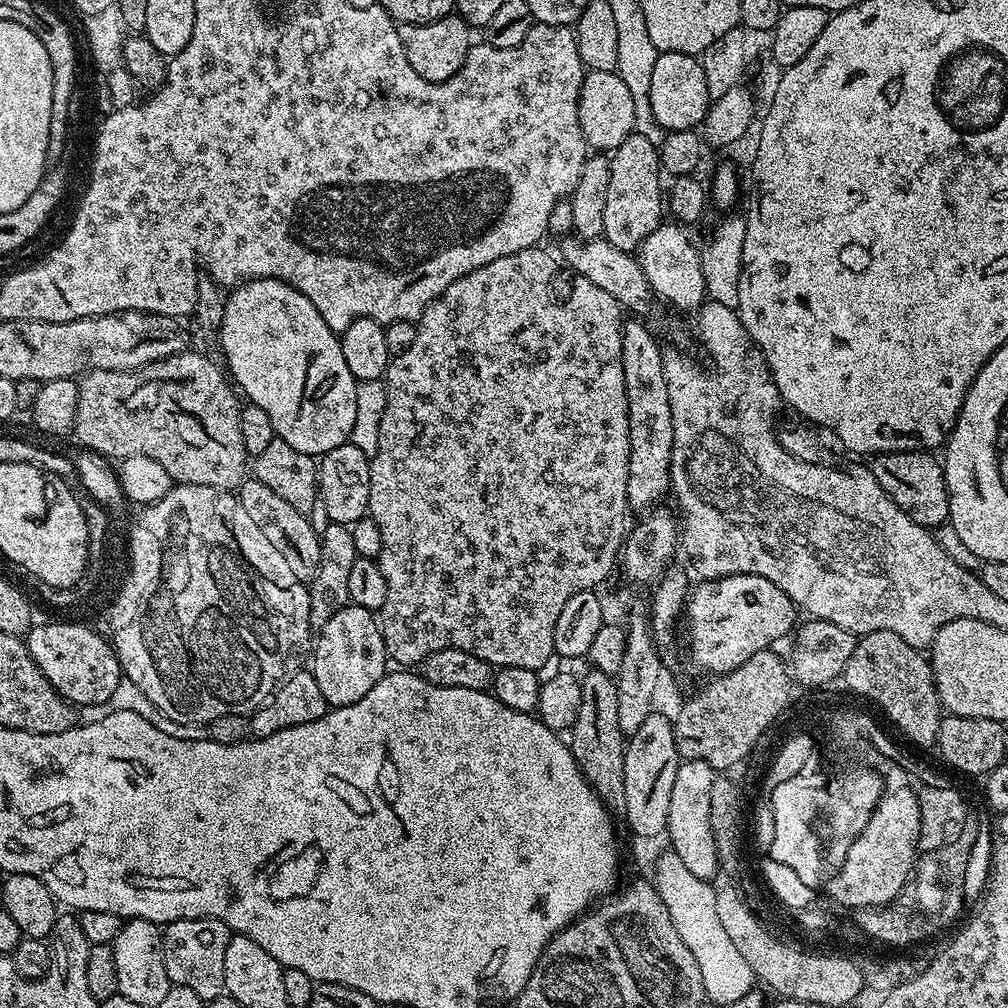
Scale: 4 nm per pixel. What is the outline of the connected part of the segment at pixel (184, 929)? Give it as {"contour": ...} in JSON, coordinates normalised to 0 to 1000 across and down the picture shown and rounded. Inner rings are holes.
{"contour":[[[185,911],[162,918],[161,928],[165,966],[171,971],[172,977],[192,982],[192,986],[204,994],[223,987],[224,938],[231,928],[226,920],[208,911]]]}

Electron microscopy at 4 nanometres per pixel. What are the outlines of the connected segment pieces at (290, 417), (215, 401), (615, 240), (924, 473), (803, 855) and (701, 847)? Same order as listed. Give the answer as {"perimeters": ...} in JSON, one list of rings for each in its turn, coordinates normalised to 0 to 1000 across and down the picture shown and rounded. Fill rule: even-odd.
{"perimeters":[[[[243,278],[227,290],[230,291],[225,291],[222,299],[223,310],[220,312],[216,340],[222,348],[221,360],[225,370],[233,384],[241,392],[242,389],[246,392],[245,400],[260,403],[275,434],[305,452],[316,454],[331,446],[331,442],[346,439],[355,403],[355,379],[343,364],[336,332],[323,323],[323,315],[315,312],[312,300],[279,278]]],[[[186,347],[131,368],[84,368],[77,377],[77,411],[73,426],[78,443],[115,458],[133,451],[151,454],[175,480],[233,485],[243,475],[242,464],[244,468],[248,453],[240,442],[240,427],[236,427],[240,401],[234,398],[235,386],[215,361],[198,349]]],[[[628,130],[627,134],[622,135],[617,142],[613,144],[611,148],[606,152],[605,158],[607,164],[605,165],[605,186],[601,191],[601,209],[599,213],[599,219],[597,224],[599,225],[598,237],[603,238],[609,244],[613,244],[619,250],[630,251],[635,245],[635,241],[640,238],[640,236],[646,232],[657,220],[657,215],[655,213],[660,213],[661,210],[661,198],[657,193],[657,187],[655,190],[655,175],[657,176],[657,168],[655,166],[655,153],[652,144],[645,137],[641,137],[636,131]]],[[[921,446],[879,448],[864,457],[863,467],[891,506],[898,508],[911,522],[929,526],[932,520],[941,519],[942,494],[937,477],[936,459],[925,452],[928,451]]],[[[788,772],[768,782],[765,787],[765,800],[768,808],[769,831],[762,849],[783,858],[799,877],[806,882],[813,882],[817,869],[817,855],[813,843],[814,832],[809,819],[808,821],[806,819],[813,809],[813,795],[811,789],[807,787],[806,781],[795,778],[793,772]]],[[[676,754],[673,760],[673,768],[669,768],[669,785],[665,788],[665,812],[661,822],[661,833],[664,833],[665,843],[677,851],[685,863],[692,871],[705,874],[709,865],[715,864],[712,843],[708,839],[708,823],[704,823],[704,783],[712,773],[711,763],[705,762],[700,756],[691,754]]]]}

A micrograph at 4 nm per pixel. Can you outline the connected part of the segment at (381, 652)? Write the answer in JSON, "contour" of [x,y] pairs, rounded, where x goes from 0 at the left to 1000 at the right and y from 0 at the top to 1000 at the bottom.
{"contour":[[[344,599],[323,621],[315,624],[308,647],[308,666],[319,684],[319,692],[329,702],[347,700],[355,692],[363,692],[376,675],[383,671],[383,648],[374,612],[365,603]]]}

